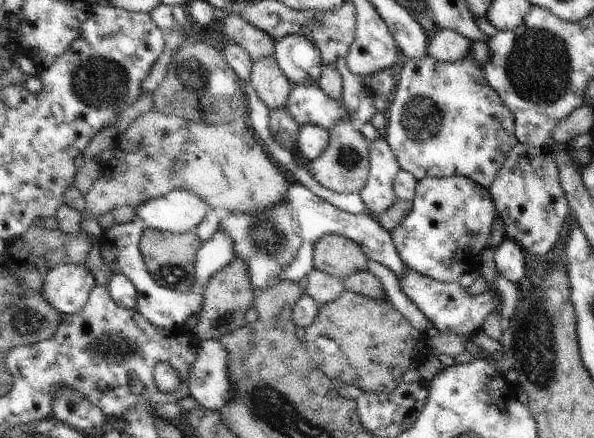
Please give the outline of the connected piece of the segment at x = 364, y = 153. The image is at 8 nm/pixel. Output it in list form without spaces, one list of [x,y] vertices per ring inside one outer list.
[[[341,120],[333,126],[325,152],[308,164],[309,170],[319,184],[336,193],[358,193],[368,179],[370,141],[365,139],[360,127],[349,120]]]

